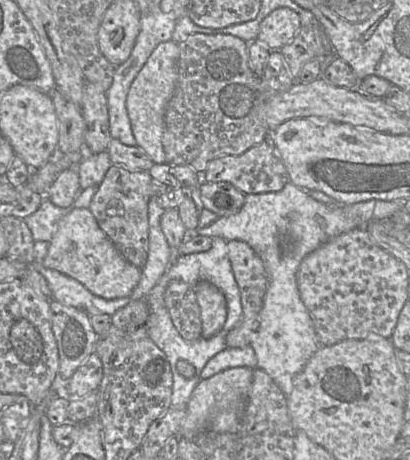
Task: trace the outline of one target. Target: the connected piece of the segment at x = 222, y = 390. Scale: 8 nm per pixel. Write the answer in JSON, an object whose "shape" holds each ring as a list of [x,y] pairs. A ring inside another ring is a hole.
{"shape":[[[236,367],[223,370],[214,376],[201,380],[193,390],[186,405],[179,438],[192,439],[207,430],[219,433],[236,432],[246,407],[248,394],[253,380],[253,369]]]}

